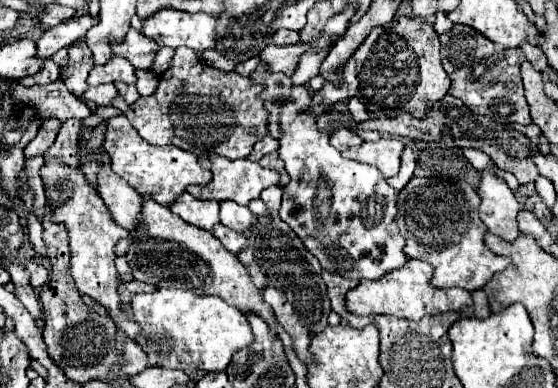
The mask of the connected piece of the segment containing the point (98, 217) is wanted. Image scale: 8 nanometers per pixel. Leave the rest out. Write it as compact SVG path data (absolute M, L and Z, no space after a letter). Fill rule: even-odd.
M43 164L41 178L45 178L43 184L45 184L47 194L51 196L51 200L55 200L53 220L55 222L63 222L67 226L67 230L69 230L69 242L71 242L71 274L73 274L73 280L75 280L75 284L79 288L79 292L81 294L87 294L91 298L97 298L109 310L109 316L113 318L113 322L117 324L117 328L127 338L137 340L137 336L141 334L141 328L139 328L139 324L135 324L133 320L129 320L129 316L125 314L125 310L121 310L121 300L119 300L119 294L117 294L117 286L123 284L123 282L121 282L119 272L115 270L115 244L123 238L123 234L127 234L127 230L119 228L111 220L111 214L107 212L107 206L99 198L99 194L95 192L95 188L87 188L87 180L83 180L81 168L67 168L65 164Z

